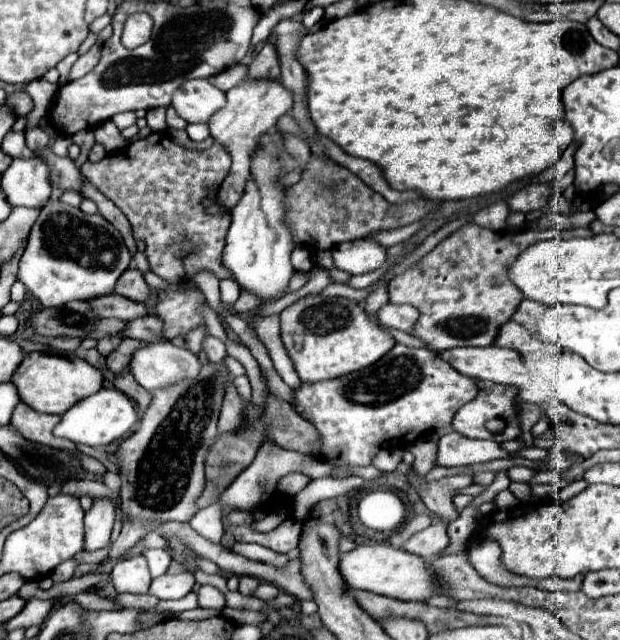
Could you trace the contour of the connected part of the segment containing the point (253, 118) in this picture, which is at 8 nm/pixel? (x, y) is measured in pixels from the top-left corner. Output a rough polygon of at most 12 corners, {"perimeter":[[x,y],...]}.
{"perimeter":[[277,80],[227,92],[209,124],[233,158],[217,192],[231,210],[251,174],[259,136],[293,108]]}

